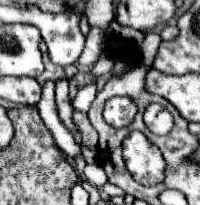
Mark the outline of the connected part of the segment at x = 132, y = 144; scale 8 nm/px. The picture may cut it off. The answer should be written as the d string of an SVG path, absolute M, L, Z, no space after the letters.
M133 132L123 142L123 158L129 174L143 186L155 186L165 180L167 162L157 146L153 146L141 132Z

